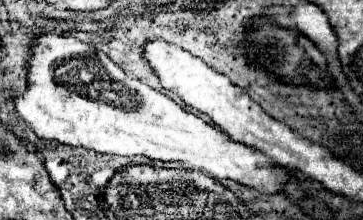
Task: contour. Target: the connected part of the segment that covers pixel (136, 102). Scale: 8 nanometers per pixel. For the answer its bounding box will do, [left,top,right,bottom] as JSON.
[16,32,302,202]

